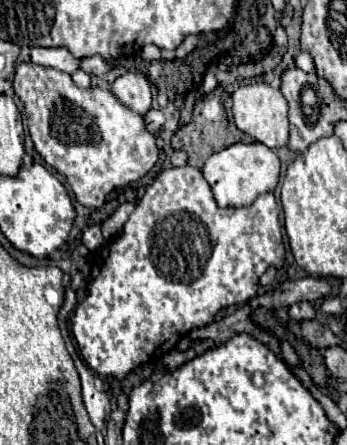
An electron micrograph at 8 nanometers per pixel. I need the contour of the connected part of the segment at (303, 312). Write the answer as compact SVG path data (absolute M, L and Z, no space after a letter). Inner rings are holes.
M299 301L299 303L293 303L289 307L289 319L291 321L307 321L307 319L315 319L315 311L311 307L309 301Z

